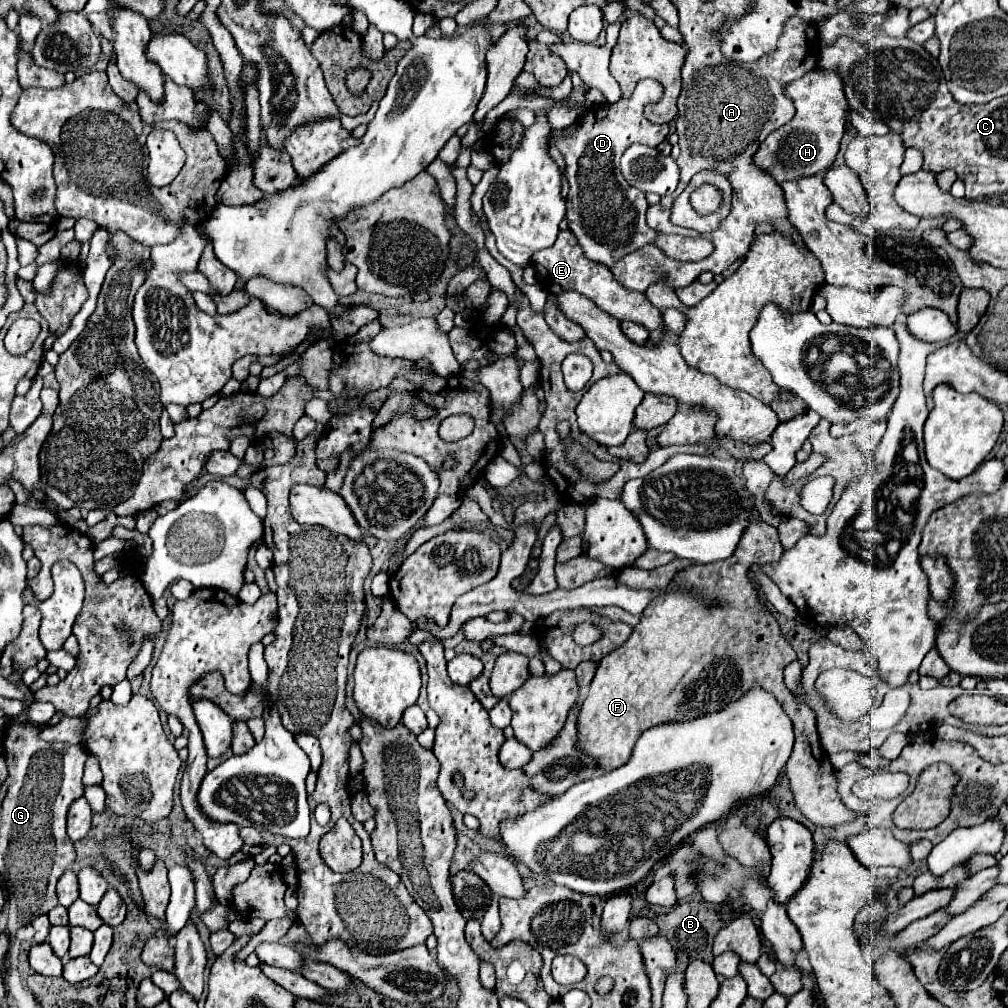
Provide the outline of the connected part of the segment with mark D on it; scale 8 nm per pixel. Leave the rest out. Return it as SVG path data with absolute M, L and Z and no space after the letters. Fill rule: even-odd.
M643 79L629 99L621 99L615 105L603 103L601 107L589 109L575 127L573 135L563 137L561 131L553 131L551 139L565 159L565 177L569 181L567 195L567 221L569 229L575 233L585 255L597 263L613 265L623 255L637 251L643 245L655 243L665 255L679 261L697 261L713 251L713 243L707 239L685 239L685 237L665 237L653 231L645 223L647 199L645 191L631 187L621 175L619 159L623 151L633 143L645 143L657 147L667 139L667 125L653 125L645 121L643 107L653 99L661 99L663 87L653 79Z

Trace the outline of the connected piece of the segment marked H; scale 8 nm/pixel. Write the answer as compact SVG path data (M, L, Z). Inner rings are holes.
M815 69L801 79L785 87L785 93L795 101L795 117L773 131L759 147L755 161L759 167L769 171L777 183L797 179L805 175L825 173L839 151L841 137L845 133L845 111L847 99L843 93L843 81L837 69Z

